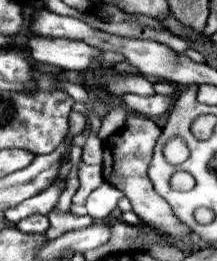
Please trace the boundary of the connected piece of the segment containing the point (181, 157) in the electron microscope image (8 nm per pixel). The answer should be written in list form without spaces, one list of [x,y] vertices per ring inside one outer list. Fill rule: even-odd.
[[[172,138],[163,148],[166,161],[172,165],[178,165],[189,157],[189,149],[181,138]]]

